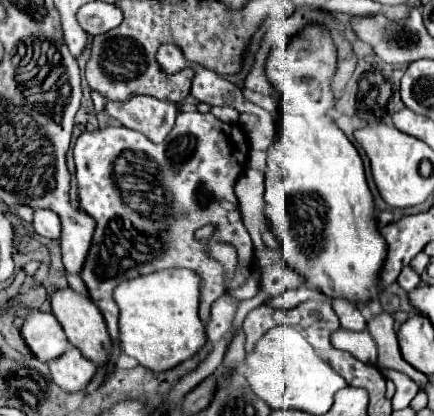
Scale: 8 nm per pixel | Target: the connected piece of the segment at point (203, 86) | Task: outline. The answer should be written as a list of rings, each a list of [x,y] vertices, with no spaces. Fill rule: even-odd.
[[[198,65],[194,69],[196,69],[196,77],[192,81],[190,95],[194,95],[198,101],[208,103],[208,105],[230,105],[238,111],[256,115],[258,107],[248,103],[242,97],[242,91],[238,87],[234,87],[232,83],[228,83],[226,79],[222,79],[220,75],[216,75],[208,69],[200,69]]]

